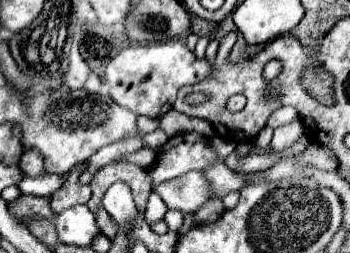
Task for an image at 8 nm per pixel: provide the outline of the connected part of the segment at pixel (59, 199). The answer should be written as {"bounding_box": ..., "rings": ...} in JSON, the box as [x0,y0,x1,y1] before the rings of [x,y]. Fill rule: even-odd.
{"bounding_box":[50,167,90,213],"rings":[[[76,167],[76,169],[68,175],[66,183],[62,185],[62,189],[58,189],[58,191],[50,197],[54,213],[62,213],[64,209],[74,207],[76,203],[88,203],[88,199],[90,199],[90,187],[88,187],[88,185],[80,185],[80,183],[78,183],[78,175],[80,175],[80,169]]]}

